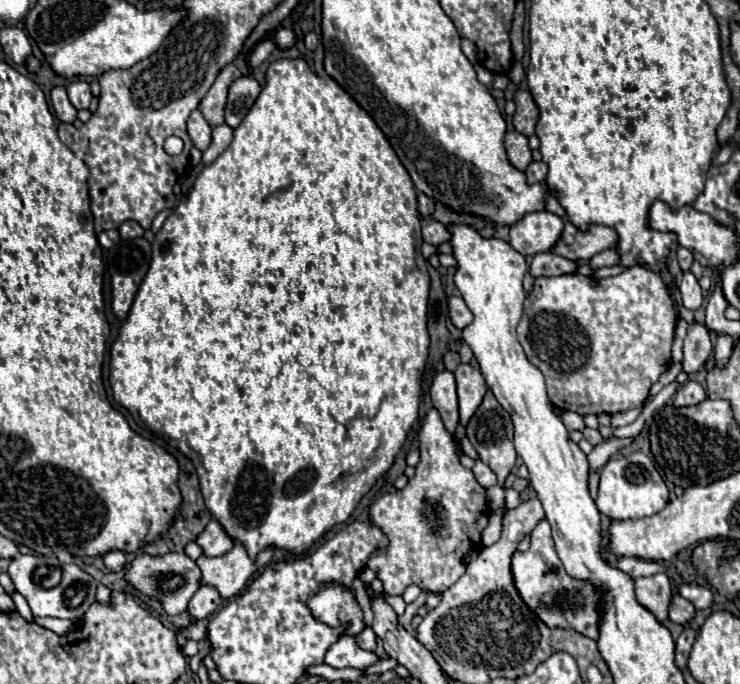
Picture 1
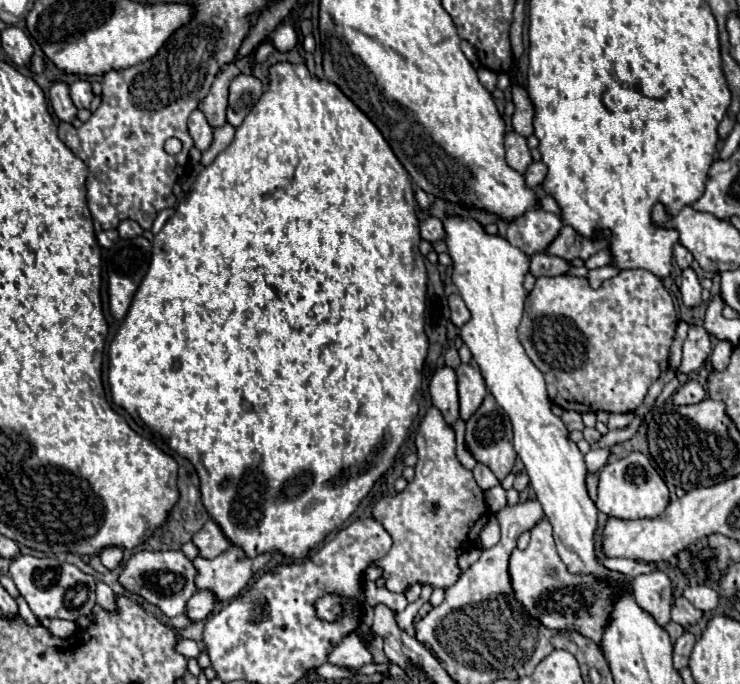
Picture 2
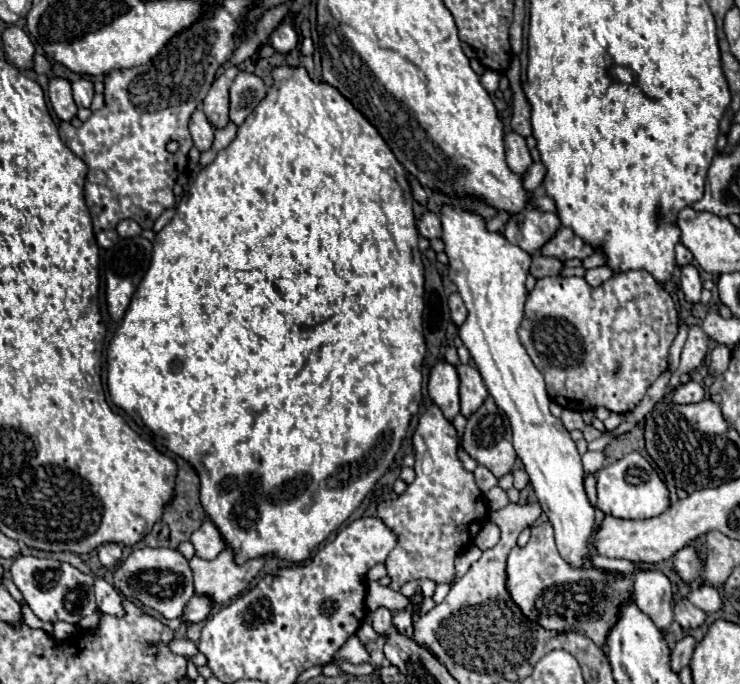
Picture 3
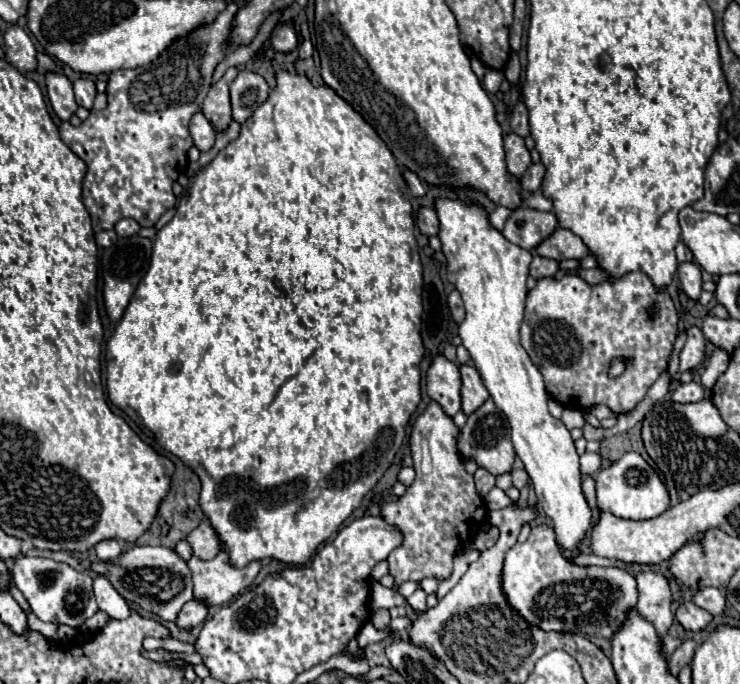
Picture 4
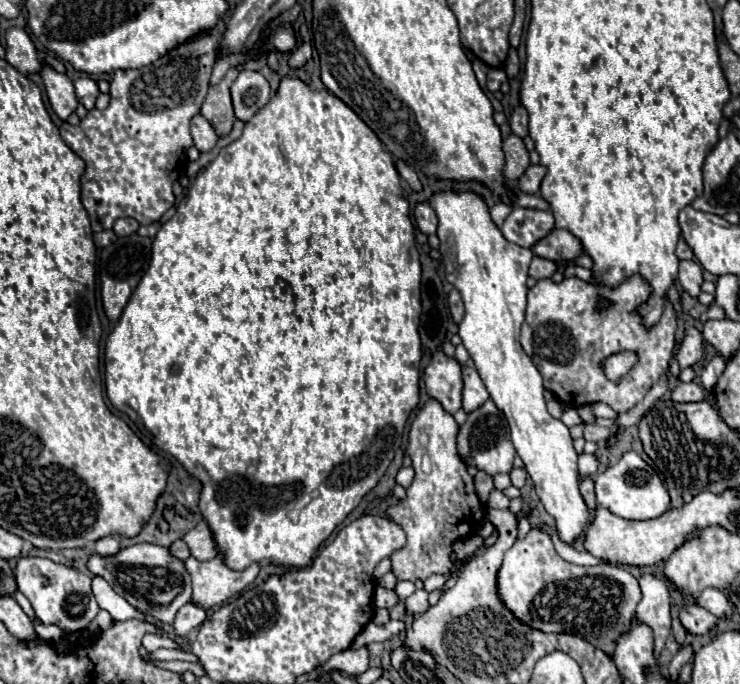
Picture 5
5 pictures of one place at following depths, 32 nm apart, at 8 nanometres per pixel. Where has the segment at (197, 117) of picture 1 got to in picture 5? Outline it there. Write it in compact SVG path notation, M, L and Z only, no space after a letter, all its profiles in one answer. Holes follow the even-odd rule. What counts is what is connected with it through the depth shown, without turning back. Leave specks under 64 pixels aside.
M196 114L196 116L192 118L190 132L192 132L192 138L194 138L194 146L196 146L200 152L212 150L214 144L216 144L216 140L218 140L218 134L214 132L214 128L208 124L208 120L206 120L202 114Z

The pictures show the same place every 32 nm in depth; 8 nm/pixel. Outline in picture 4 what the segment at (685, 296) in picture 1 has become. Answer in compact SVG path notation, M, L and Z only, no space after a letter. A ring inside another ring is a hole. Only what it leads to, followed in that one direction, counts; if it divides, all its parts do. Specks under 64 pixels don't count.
M684 262L678 266L678 272L680 272L680 286L682 286L684 294L696 302L702 292L702 274L700 274L698 264Z

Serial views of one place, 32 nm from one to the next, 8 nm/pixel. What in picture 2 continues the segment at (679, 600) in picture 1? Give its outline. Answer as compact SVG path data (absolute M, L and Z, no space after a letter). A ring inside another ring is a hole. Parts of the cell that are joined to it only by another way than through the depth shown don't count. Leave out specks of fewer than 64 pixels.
M682 596L674 598L672 622L678 622L678 624L682 624L686 628L688 624L696 624L700 620L700 616L702 616L702 612L696 610L686 598L682 598Z

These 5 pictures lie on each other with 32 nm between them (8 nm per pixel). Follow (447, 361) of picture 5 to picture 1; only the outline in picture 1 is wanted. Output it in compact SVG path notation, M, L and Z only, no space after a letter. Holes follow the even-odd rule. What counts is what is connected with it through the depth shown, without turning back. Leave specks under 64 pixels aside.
M440 372L430 388L432 404L440 412L442 422L446 430L456 438L456 426L458 426L458 400L456 400L456 382L452 372Z

